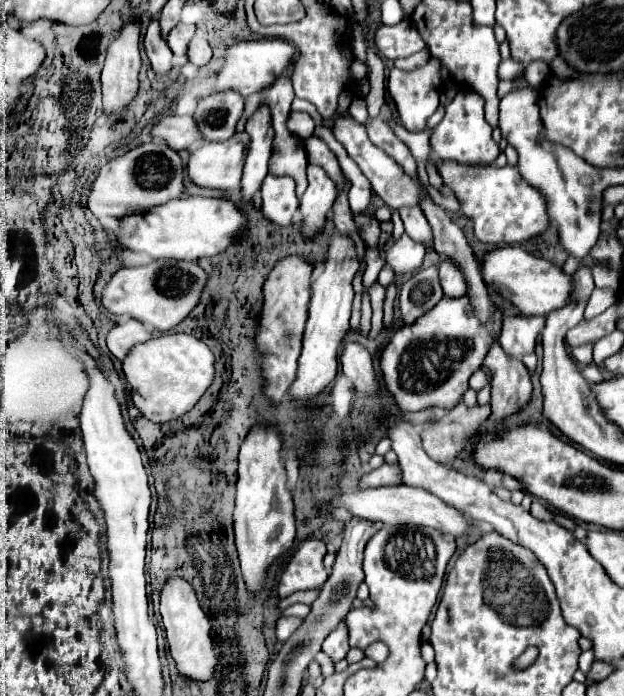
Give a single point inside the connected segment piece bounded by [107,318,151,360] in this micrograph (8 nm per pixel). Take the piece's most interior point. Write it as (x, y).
(123, 337)

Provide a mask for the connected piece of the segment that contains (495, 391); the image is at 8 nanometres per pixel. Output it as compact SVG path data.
M497 342L485 358L485 368L491 372L491 420L503 422L529 404L531 374L521 360L509 358Z

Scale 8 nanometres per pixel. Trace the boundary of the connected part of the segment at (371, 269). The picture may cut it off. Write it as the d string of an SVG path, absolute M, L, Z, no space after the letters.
M367 248L367 270L365 270L365 276L363 276L365 288L369 288L377 280L377 274L379 274L379 270L385 264L383 256L385 256L383 250L379 250L379 248Z

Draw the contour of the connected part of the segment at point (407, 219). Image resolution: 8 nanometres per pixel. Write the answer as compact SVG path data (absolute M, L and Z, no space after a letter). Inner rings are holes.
M401 208L399 212L401 212L401 220L403 220L403 224L405 224L405 232L407 232L413 240L421 242L421 244L427 248L427 252L435 252L431 226L429 226L423 210L421 210L421 208Z

